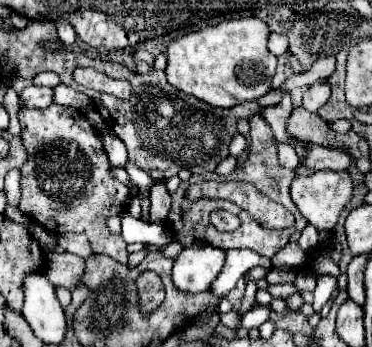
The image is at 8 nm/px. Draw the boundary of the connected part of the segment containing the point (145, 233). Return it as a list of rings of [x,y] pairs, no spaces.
[[[128,211],[122,213],[122,237],[126,243],[146,243],[158,249],[166,247],[172,241],[172,233],[166,225],[158,223],[144,223],[132,217]]]

